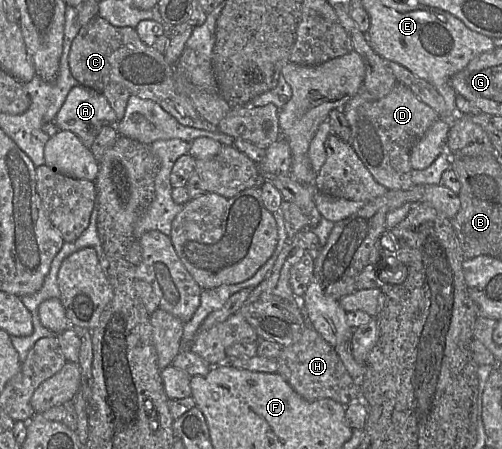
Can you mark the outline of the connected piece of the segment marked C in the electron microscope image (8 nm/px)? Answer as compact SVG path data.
M100 16L94 17L87 25L79 28L79 32L73 39L69 52L69 68L72 76L85 88L101 93L108 86L120 86L130 95L159 104L178 123L184 126L206 131L217 131L217 126L213 126L202 118L191 100L177 91L174 67L167 63L164 54L154 47L146 45L140 39L135 28L115 27Z

